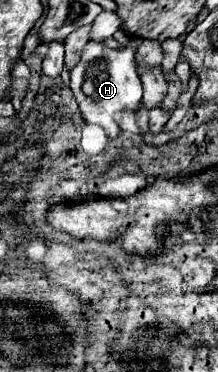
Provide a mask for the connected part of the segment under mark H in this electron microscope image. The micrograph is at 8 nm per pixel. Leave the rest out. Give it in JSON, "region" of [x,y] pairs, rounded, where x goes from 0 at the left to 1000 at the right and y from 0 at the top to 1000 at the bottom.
{"region":[[[408,116],[381,137],[372,164],[326,191],[326,245],[362,277],[362,298],[399,331],[454,336],[482,347],[500,374],[537,374],[555,358],[546,331],[528,325],[537,304],[628,304],[647,288],[647,212],[610,159],[610,132],[500,132],[491,121]]]}

